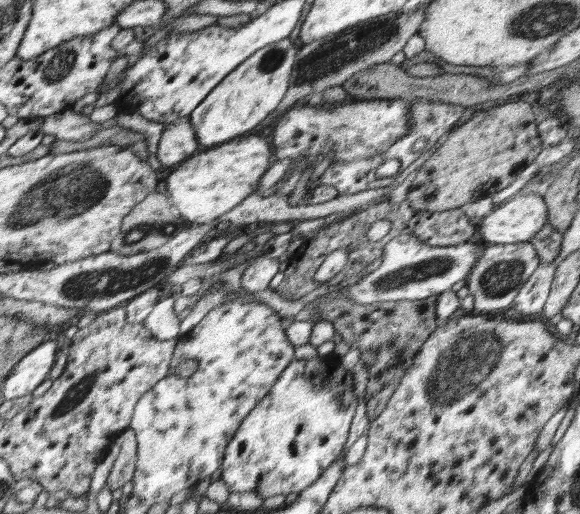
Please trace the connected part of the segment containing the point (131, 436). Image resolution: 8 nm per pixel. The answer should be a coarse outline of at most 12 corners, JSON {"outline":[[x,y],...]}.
{"outline":[[134,430],[117,436],[121,450],[106,479],[111,491],[132,480],[137,460]]}

